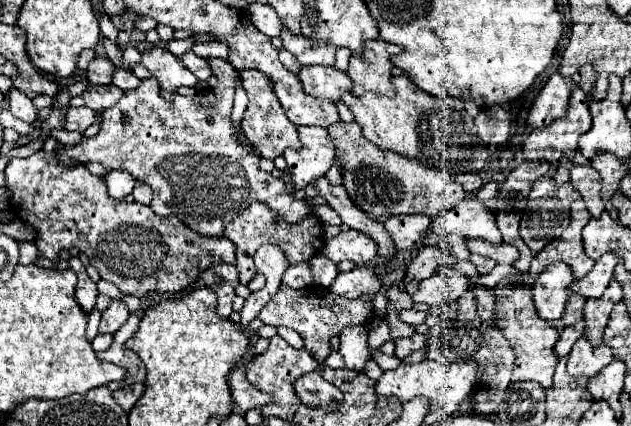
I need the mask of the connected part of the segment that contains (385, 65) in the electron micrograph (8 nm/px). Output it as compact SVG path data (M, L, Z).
M380 39L368 41L368 45L364 45L364 57L350 57L348 77L354 83L350 93L362 97L366 91L372 91L384 97L394 97L390 57L396 53L400 53L398 45L388 45Z

